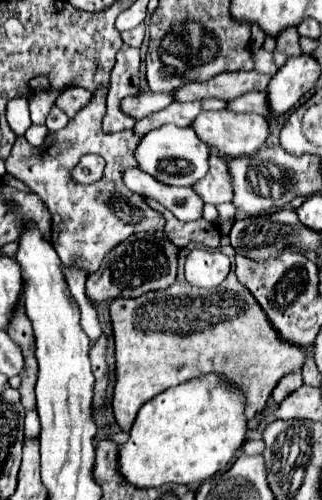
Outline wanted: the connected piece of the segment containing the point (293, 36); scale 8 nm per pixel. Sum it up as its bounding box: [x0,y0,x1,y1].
[273,28,301,66]

